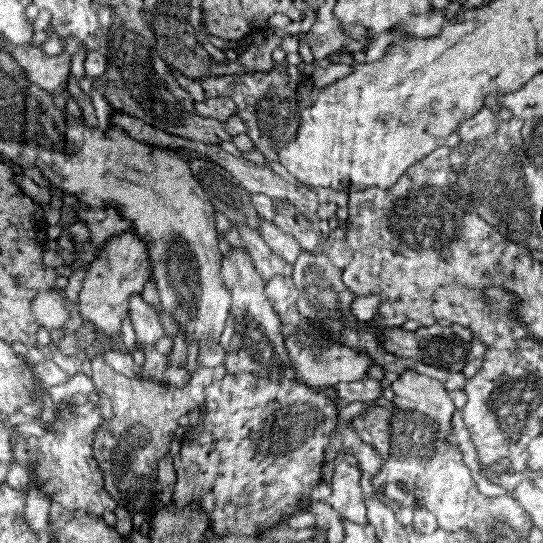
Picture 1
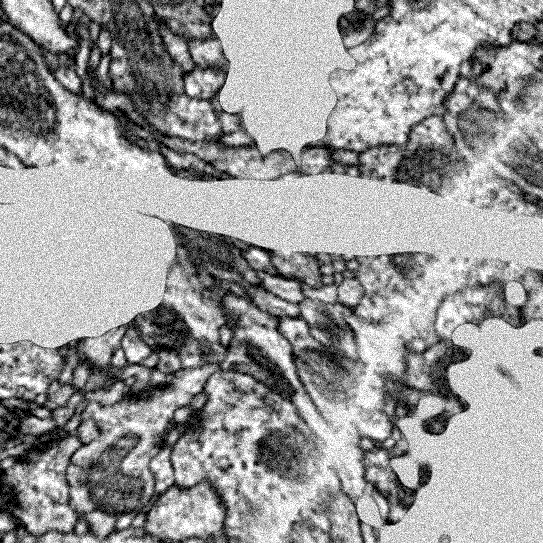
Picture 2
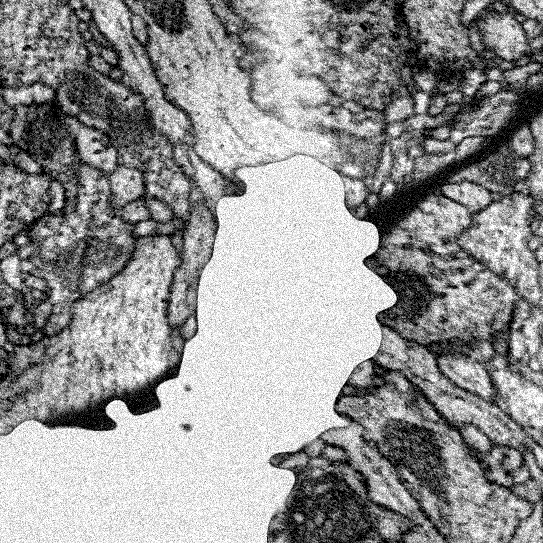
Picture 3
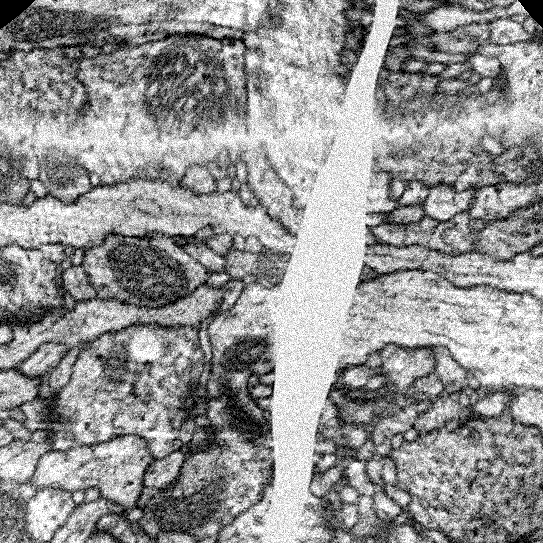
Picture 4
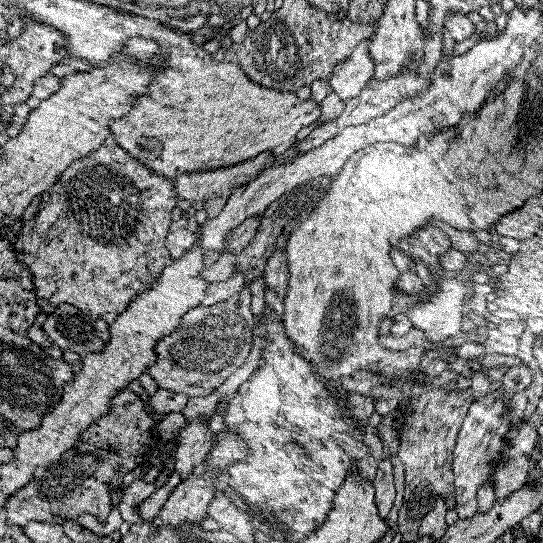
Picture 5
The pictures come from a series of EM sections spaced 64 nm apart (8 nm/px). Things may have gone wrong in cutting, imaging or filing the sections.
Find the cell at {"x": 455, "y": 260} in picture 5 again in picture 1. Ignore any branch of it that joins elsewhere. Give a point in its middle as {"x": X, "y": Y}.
{"x": 77, "y": 232}

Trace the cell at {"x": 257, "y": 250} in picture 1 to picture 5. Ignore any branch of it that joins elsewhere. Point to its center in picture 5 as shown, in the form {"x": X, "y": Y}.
{"x": 218, "y": 291}

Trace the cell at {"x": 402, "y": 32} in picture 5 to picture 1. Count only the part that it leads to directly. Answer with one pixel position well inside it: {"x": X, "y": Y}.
{"x": 193, "y": 87}

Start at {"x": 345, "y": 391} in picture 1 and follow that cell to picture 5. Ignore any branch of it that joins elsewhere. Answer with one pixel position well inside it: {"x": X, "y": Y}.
{"x": 164, "y": 402}

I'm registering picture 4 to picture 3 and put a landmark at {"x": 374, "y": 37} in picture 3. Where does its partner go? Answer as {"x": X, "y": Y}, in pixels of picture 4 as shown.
{"x": 434, "y": 505}

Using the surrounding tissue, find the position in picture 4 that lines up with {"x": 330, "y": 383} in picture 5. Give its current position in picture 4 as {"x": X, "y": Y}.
{"x": 202, "y": 378}

